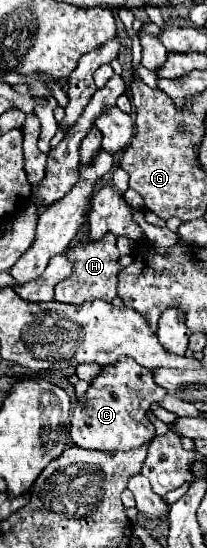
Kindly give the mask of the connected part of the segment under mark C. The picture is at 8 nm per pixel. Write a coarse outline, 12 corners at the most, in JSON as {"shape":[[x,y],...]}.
{"shape":[[130,358],[106,366],[70,418],[76,446],[148,444],[167,390]]}

